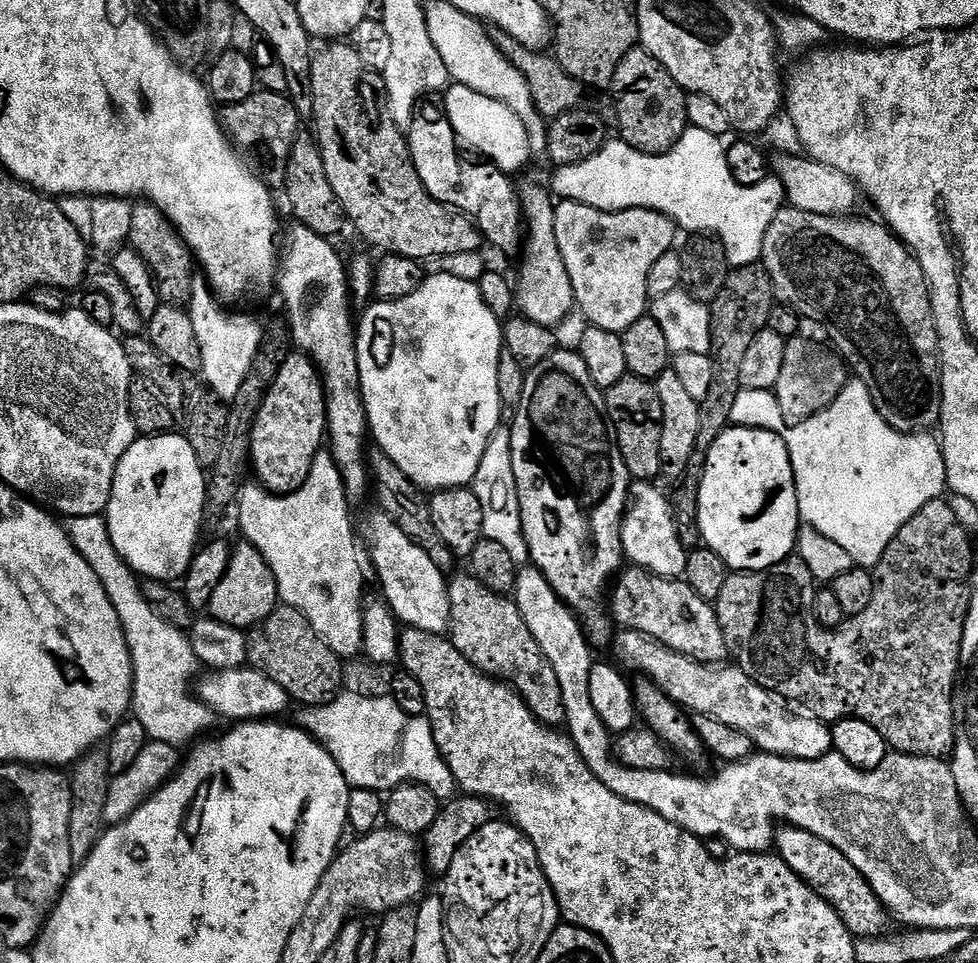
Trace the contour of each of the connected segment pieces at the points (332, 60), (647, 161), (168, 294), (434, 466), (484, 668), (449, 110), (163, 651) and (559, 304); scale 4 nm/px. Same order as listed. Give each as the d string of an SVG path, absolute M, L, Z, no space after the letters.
M332 42L315 53L312 58L312 84L313 90L310 93L312 99L312 120L316 123L316 132L314 131L314 139L320 145L320 153L322 154L322 166L326 166L326 178L330 178L330 186L334 186L334 194L338 198L338 202L342 206L347 223L356 227L356 232L368 244L373 244L379 251L384 254L393 256L405 256L411 260L419 260L421 262L431 262L438 256L446 254L470 254L471 252L480 252L482 246L482 237L480 229L472 223L469 216L459 212L457 208L450 207L449 204L438 202L426 190L426 186L422 186L422 178L418 178L418 170L414 170L414 162L410 158L410 150L408 149L408 141L405 133L396 127L393 120L388 119L383 111L376 112L376 103L381 103L384 96L384 77L381 73L372 72L364 63L362 58L358 58L358 54L352 49L351 43L348 42Z
M691 126L685 130L684 136L672 147L671 152L666 152L663 156L647 156L645 152L634 150L626 141L612 138L604 143L598 154L586 158L586 162L556 168L553 173L550 188L560 200L573 200L603 212L645 208L661 212L674 222L688 220L688 228L696 232L694 234L718 238L732 268L744 268L761 259L766 230L770 230L770 222L774 222L774 218L786 204L784 184L778 179L767 178L753 188L739 185L727 164L725 141L719 136Z
M136 202L132 205L134 215L130 225L128 244L146 262L156 282L156 292L161 304L175 308L184 308L192 298L190 277L194 272L194 257L188 243L180 237L171 220L167 220L154 205L147 202Z
M450 274L425 275L422 286L414 290L414 294L406 294L406 298L397 300L376 300L363 309L364 317L359 317L356 334L356 357L360 371L360 393L364 399L364 409L368 415L368 426L371 439L376 439L375 447L391 458L394 466L410 478L421 490L443 490L445 488L463 488L471 485L478 474L478 466L482 462L482 454L486 454L486 446L496 429L501 427L500 399L498 398L498 362L501 352L505 351L504 330L501 317L490 314L486 302L482 302L479 283L466 278L450 278Z
M470 574L451 577L448 580L448 602L450 620L447 635L454 647L486 676L491 676L501 682L507 682L524 699L524 703L541 724L560 726L564 724L564 703L562 690L558 686L558 678L550 662L542 654L538 642L534 642L534 634L530 634L530 626L522 618L515 599L500 596L494 590L482 586L482 582L475 580Z
M453 83L443 93L442 103L457 141L465 149L473 148L480 155L477 157L483 158L493 168L516 174L516 171L530 160L526 128L518 118L518 114L510 110L510 106L502 106L502 102L486 98L486 94L478 94L478 90L470 90L458 83Z
M103 515L73 516L67 521L66 529L68 537L72 539L72 545L80 551L82 558L90 564L94 574L98 574L98 578L104 584L106 594L116 611L117 618L120 620L129 658L132 660L131 711L134 713L135 720L142 722L149 741L157 740L158 742L183 746L187 740L193 739L192 741L195 741L197 738L203 737L207 733L204 731L211 726L212 720L214 721L214 713L199 698L190 694L190 685L197 679L202 665L200 659L194 654L194 648L190 646L188 632L183 628L175 628L166 623L159 612L145 598L136 573L118 554L118 550L108 533L108 521Z
M532 184L529 188L521 187L518 192L518 203L526 235L522 240L524 261L520 264L520 277L515 277L514 291L519 315L524 316L530 322L538 322L542 326L555 329L556 324L562 323L571 312L574 312L576 299L574 286L570 282L570 274L566 274L566 262L562 262L562 254L554 238L556 204L549 189L544 188Z

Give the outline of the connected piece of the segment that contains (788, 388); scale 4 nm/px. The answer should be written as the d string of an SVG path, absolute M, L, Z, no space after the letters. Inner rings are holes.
M793 338L786 343L786 359L782 361L782 375L775 386L776 401L782 410L785 425L801 424L826 410L850 379L845 361L835 351L808 348L804 338Z

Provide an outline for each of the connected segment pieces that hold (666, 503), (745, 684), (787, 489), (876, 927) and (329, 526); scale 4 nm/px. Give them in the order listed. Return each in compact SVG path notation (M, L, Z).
M636 482L631 485L630 499L620 524L620 546L625 557L633 565L652 572L655 576L683 577L689 549L682 546L678 530L674 526L669 497L656 489L652 482Z
M620 630L617 633L611 637L610 648L616 651L615 659L625 669L644 672L640 674L657 684L675 704L689 713L709 716L746 734L761 753L784 756L787 760L817 760L833 751L832 729L825 721L758 686L758 682L750 679L741 668L700 664L678 655L657 640L649 640L641 632Z
M730 426L717 438L714 446L704 456L704 466L700 474L700 497L698 498L698 522L700 523L700 539L733 573L737 572L761 572L775 564L783 564L796 551L796 537L800 535L802 521L798 510L798 494L794 482L794 466L790 462L788 447L783 435L778 432L767 432L765 428L742 428Z
M780 826L774 832L774 852L835 910L853 937L883 936L889 931L890 917L884 903L876 897L868 880L852 865L850 858L842 854L842 850L801 828Z
M321 450L314 458L308 477L304 484L296 492L287 494L273 494L265 492L259 483L245 483L238 492L238 509L240 508L240 528L244 531L243 539L247 543L253 544L262 554L262 558L266 558L266 562L270 566L270 570L276 579L276 585L280 591L279 599L283 601L287 607L304 613L304 616L310 622L310 626L314 626L314 630L318 634L318 638L322 638L322 642L326 642L326 646L330 646L330 650L334 650L334 654L341 658L352 656L355 652L359 653L364 646L364 608L360 604L360 598L364 594L364 572L360 569L360 552L356 549L356 536L352 533L352 512L348 509L350 497L344 488L344 479L340 473L340 467L336 465L336 458L331 451Z

